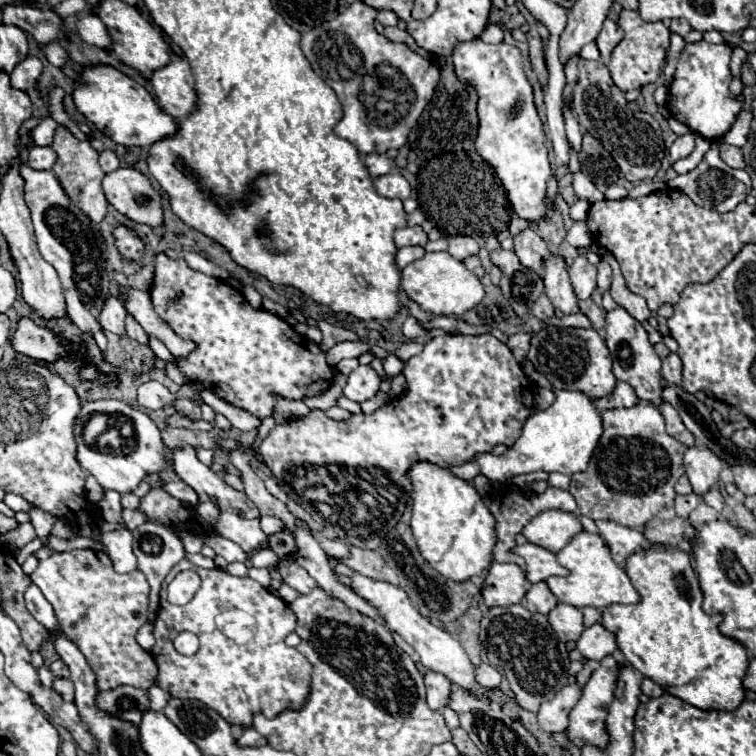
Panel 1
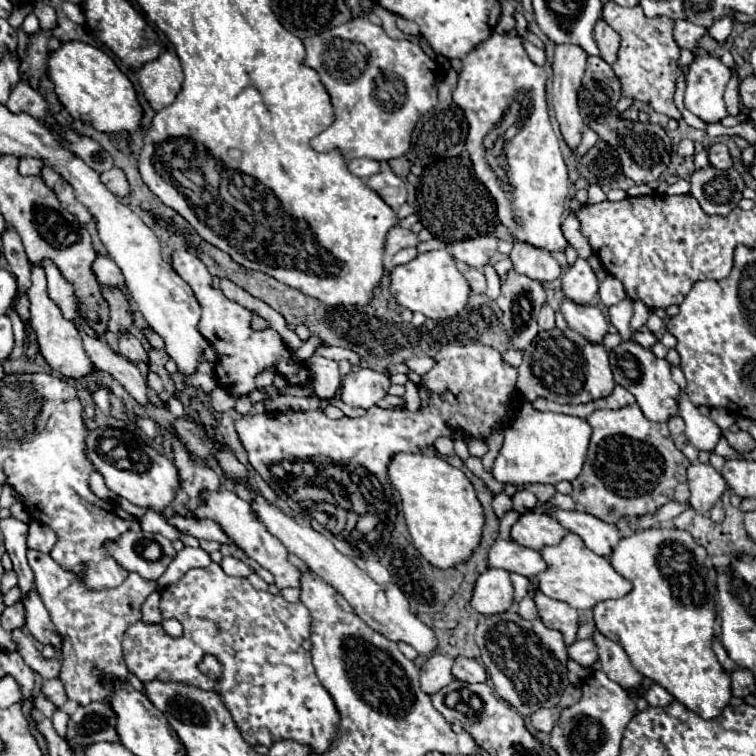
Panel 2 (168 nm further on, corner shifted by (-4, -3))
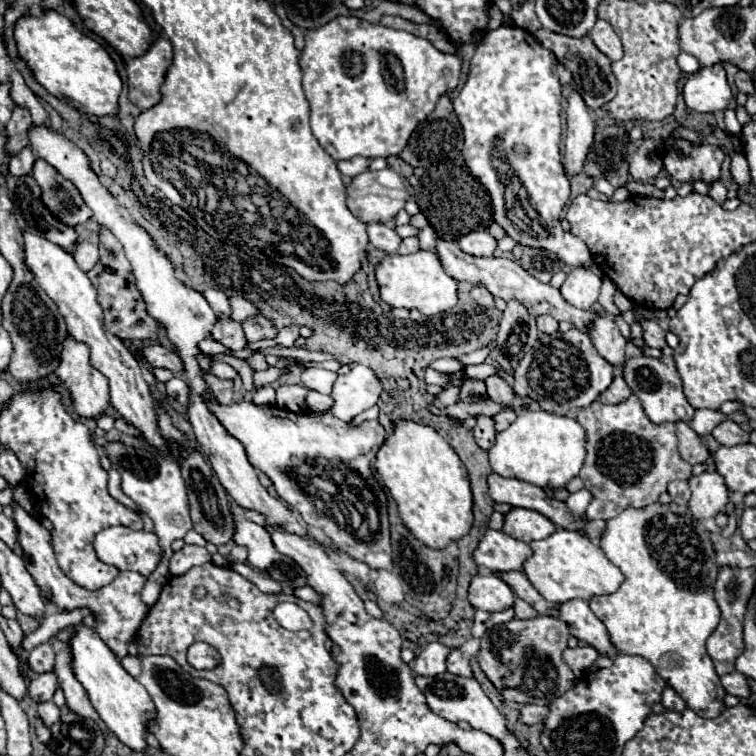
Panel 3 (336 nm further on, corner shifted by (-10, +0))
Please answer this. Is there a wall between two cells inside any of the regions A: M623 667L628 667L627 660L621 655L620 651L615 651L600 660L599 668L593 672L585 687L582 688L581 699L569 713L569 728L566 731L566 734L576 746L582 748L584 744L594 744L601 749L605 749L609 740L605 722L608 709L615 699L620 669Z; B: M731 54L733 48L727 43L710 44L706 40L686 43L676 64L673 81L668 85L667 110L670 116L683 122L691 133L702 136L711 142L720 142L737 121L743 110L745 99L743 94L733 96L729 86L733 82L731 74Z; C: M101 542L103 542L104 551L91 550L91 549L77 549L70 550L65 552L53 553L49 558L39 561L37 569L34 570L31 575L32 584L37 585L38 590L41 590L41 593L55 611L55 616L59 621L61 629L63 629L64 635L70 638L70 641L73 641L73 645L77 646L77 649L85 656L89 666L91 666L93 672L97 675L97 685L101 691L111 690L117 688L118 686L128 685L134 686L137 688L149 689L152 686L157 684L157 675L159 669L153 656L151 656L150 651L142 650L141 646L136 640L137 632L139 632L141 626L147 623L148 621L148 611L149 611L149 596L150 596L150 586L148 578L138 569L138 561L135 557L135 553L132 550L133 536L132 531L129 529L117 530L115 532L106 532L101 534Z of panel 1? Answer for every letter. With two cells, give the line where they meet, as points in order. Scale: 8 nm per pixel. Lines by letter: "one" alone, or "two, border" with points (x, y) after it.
A: one
B: one
C: two, border (104, 551), (112, 566), (118, 572), (122, 573), (138, 569)

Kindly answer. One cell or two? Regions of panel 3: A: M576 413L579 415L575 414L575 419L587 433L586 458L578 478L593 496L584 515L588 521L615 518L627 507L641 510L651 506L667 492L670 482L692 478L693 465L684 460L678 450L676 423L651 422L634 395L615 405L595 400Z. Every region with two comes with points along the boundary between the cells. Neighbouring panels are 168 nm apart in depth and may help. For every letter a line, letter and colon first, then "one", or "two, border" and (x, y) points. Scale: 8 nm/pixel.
A: one

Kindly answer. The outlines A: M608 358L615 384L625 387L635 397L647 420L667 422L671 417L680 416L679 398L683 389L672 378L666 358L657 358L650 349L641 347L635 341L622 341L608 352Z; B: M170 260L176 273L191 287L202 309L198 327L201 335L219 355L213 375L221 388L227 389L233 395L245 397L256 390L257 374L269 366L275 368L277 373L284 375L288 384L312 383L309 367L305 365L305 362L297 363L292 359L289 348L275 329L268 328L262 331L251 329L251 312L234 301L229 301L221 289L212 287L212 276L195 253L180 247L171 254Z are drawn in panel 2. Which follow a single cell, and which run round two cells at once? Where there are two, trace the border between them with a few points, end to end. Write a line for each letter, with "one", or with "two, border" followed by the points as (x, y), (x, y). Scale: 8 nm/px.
A: one
B: one

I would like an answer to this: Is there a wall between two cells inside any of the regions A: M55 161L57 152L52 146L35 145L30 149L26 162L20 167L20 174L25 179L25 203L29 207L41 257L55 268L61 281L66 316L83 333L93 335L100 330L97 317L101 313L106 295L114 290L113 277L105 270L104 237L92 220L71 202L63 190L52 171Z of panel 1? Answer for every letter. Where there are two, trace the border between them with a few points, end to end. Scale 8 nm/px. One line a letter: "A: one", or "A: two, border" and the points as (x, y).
A: two, border (25, 163), (35, 169), (51, 170)

